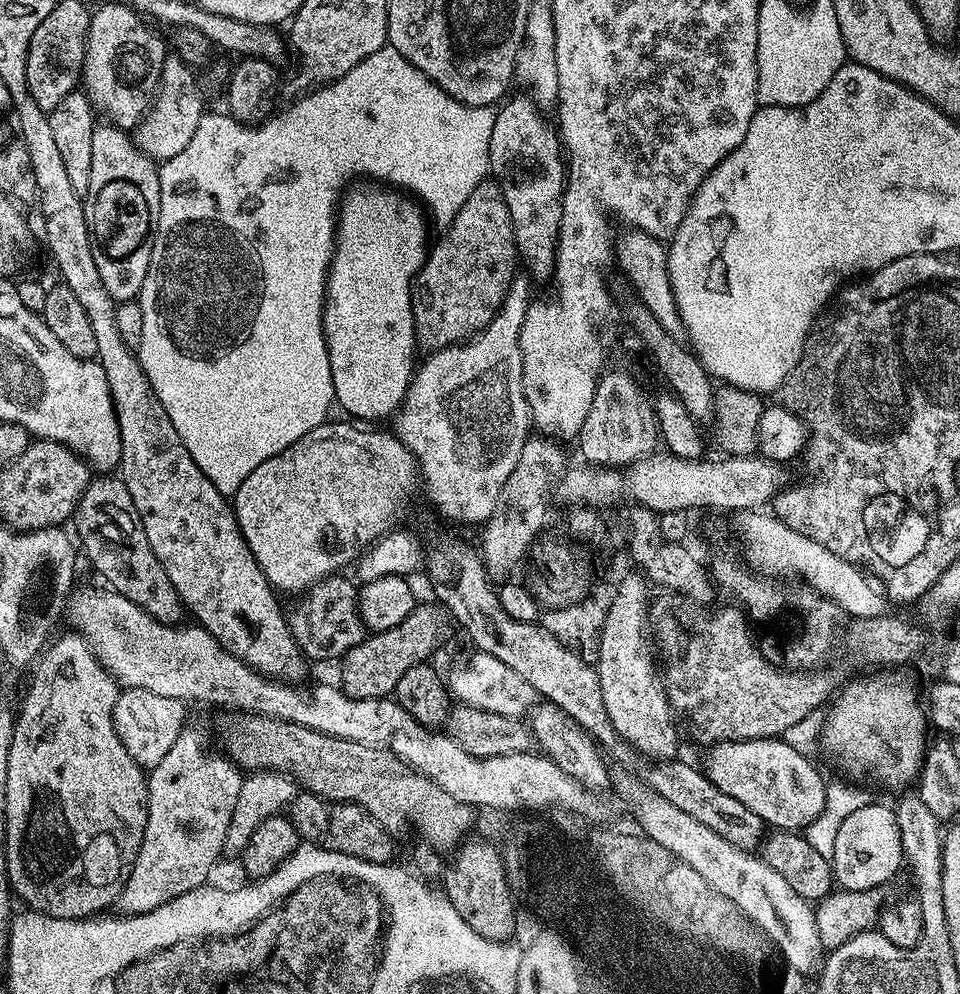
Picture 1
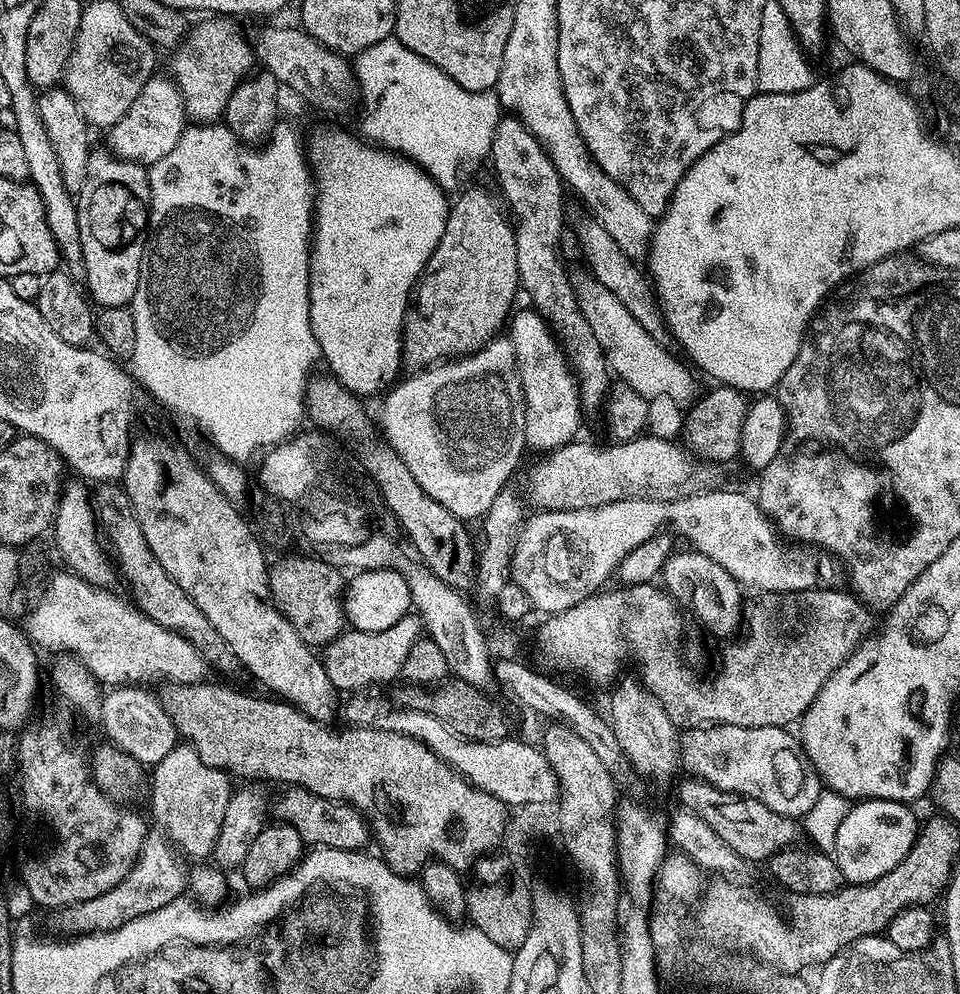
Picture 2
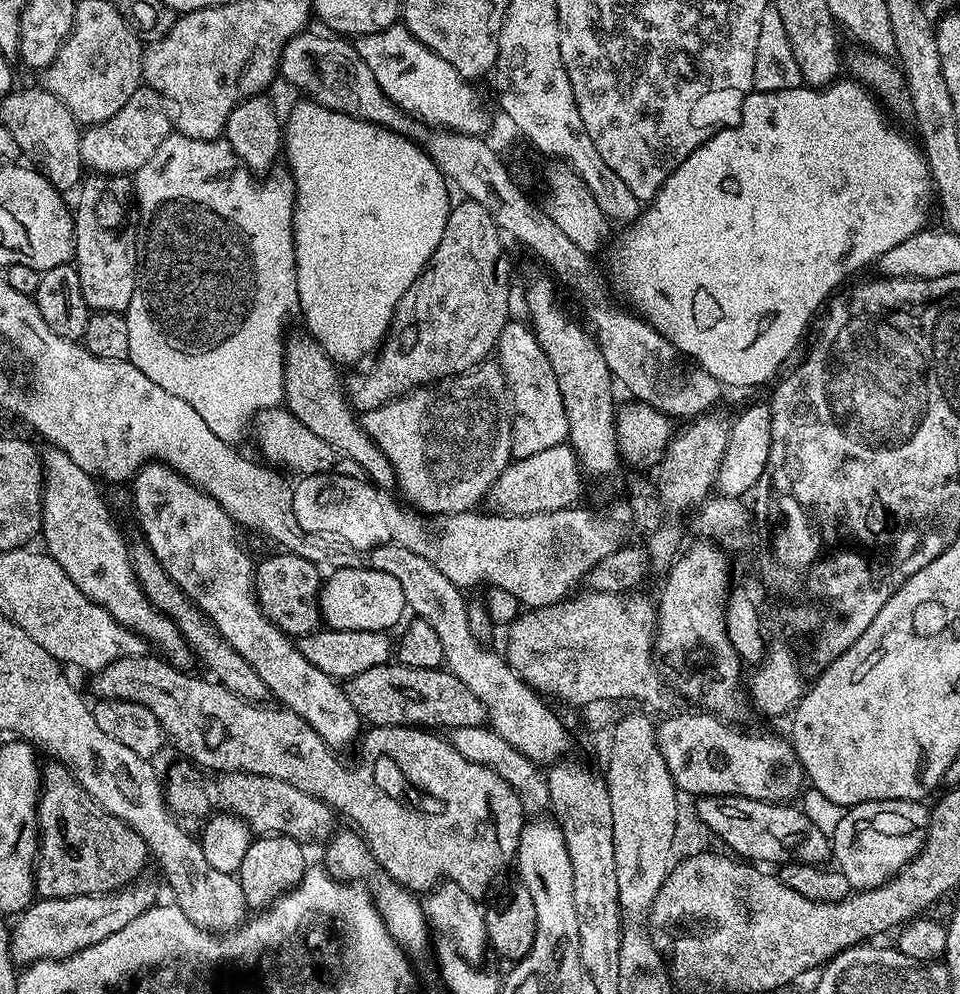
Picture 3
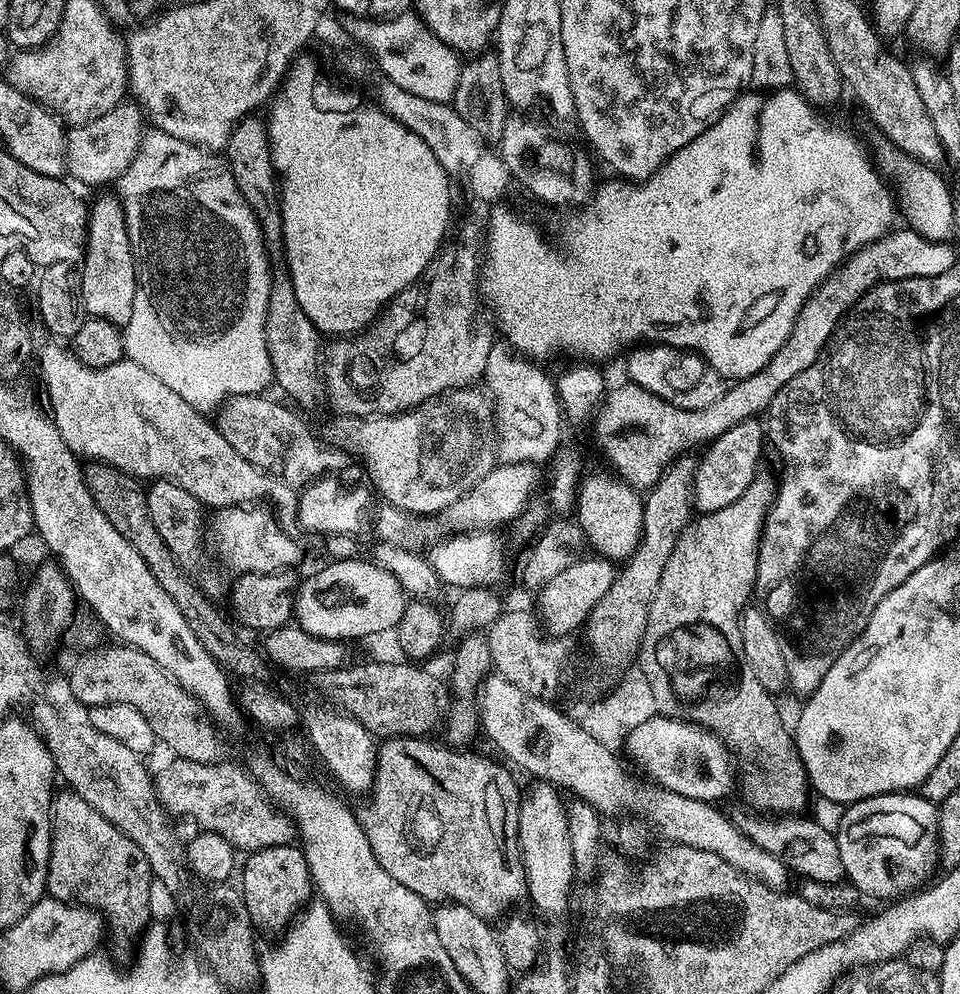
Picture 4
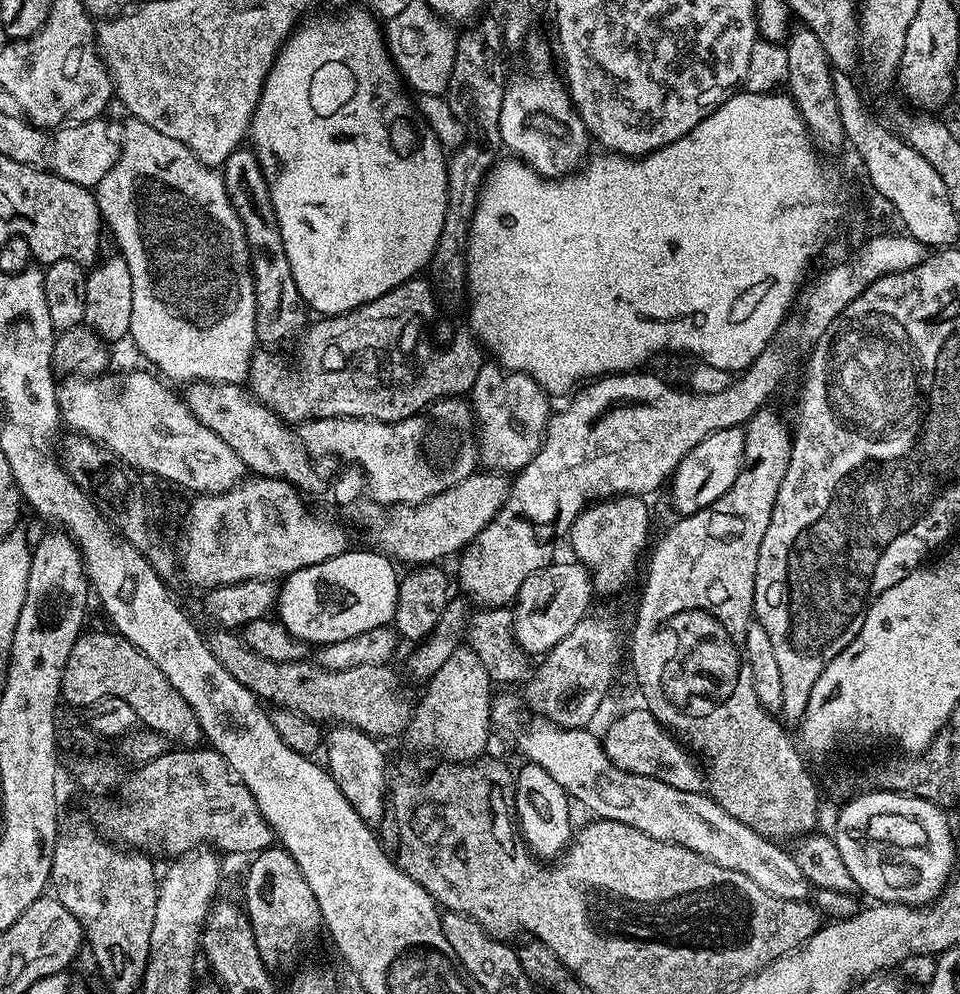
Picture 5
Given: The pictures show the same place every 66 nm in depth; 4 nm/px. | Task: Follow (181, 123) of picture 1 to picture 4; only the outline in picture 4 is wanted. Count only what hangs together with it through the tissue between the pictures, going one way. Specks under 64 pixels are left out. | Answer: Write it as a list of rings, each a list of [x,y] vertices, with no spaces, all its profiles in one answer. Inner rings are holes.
[[[122,102],[110,114],[94,122],[75,125],[66,136],[67,175],[80,184],[108,184],[120,179],[138,154],[146,135],[146,117],[132,102]]]

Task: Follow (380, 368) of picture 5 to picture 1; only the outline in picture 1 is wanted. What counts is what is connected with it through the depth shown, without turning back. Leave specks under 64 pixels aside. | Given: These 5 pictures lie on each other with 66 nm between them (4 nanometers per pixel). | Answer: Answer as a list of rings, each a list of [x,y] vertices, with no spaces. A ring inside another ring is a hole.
[[[486,178],[481,184],[474,186],[474,194],[470,194],[466,206],[458,210],[454,222],[448,225],[441,236],[444,237],[437,244],[435,241],[431,245],[430,255],[425,259],[420,275],[414,281],[412,294],[416,343],[421,349],[428,348],[427,350],[462,344],[465,340],[471,340],[476,333],[484,331],[484,327],[496,317],[496,311],[504,305],[508,288],[517,275],[516,268],[518,269],[518,253],[510,210],[506,210],[499,184],[491,178]]]

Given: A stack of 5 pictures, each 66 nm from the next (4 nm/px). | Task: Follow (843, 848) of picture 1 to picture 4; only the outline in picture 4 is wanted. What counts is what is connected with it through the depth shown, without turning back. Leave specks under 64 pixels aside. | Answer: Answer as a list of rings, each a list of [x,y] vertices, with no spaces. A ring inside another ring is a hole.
[[[887,792],[847,805],[846,814],[834,834],[838,842],[838,854],[842,854],[845,877],[865,897],[877,896],[884,900],[880,902],[888,902],[919,889],[925,883],[923,880],[931,874],[932,867],[938,864],[937,811],[933,801],[925,800],[923,795],[908,792]]]

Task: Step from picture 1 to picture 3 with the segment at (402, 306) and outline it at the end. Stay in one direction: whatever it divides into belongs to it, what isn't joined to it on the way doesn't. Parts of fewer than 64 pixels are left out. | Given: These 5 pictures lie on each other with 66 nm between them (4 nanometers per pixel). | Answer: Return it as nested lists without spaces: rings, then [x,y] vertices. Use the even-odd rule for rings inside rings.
[[[304,98],[301,101],[301,104],[293,106],[292,113],[286,116],[286,123],[282,128],[282,152],[286,160],[288,156],[286,168],[296,181],[296,209],[292,215],[292,232],[295,234],[298,312],[299,315],[304,315],[303,327],[308,335],[316,339],[318,346],[322,346],[322,350],[332,359],[333,364],[337,366],[356,364],[359,360],[366,359],[368,355],[371,357],[384,343],[391,329],[398,302],[402,302],[406,290],[410,290],[412,283],[423,274],[424,267],[430,262],[434,250],[438,250],[450,211],[450,199],[448,200],[450,184],[427,151],[421,145],[419,148],[407,135],[390,128],[381,128],[380,125],[372,124],[368,120],[359,120],[335,112],[314,100]]]

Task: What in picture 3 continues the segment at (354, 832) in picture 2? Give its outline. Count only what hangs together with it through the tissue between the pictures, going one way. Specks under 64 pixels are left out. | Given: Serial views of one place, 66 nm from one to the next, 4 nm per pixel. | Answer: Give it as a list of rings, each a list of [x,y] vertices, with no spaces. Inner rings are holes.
[[[226,772],[219,777],[214,796],[220,799],[225,813],[242,818],[256,836],[289,836],[305,846],[323,845],[338,831],[338,813],[326,802],[290,786],[273,776],[259,776],[249,772]]]

